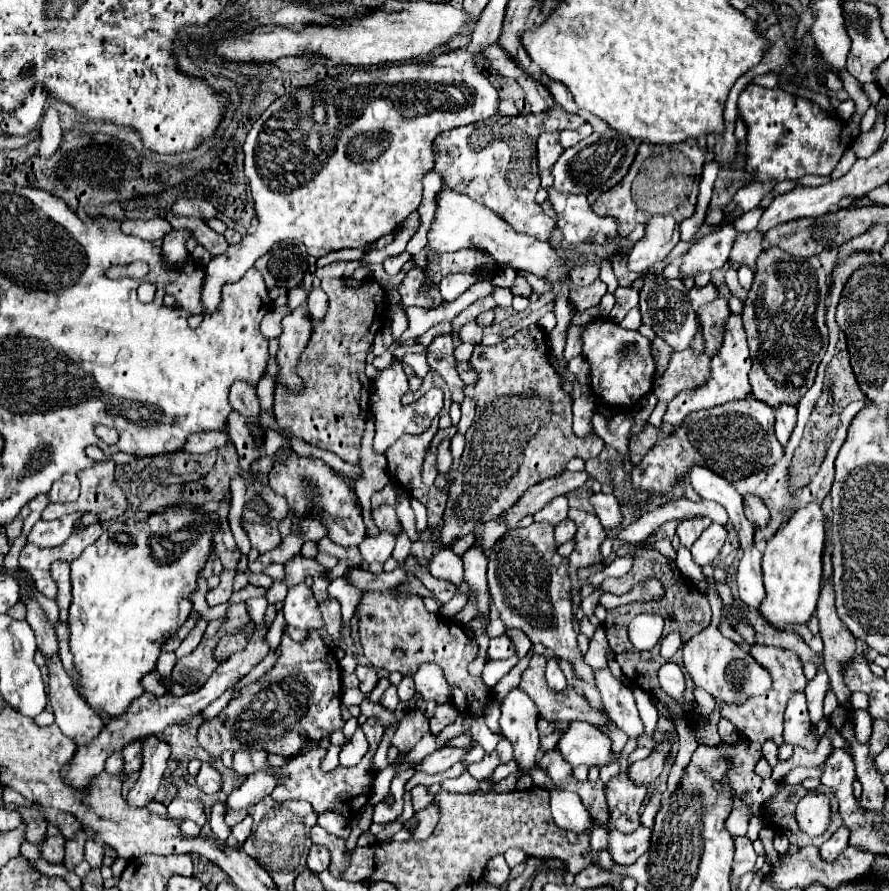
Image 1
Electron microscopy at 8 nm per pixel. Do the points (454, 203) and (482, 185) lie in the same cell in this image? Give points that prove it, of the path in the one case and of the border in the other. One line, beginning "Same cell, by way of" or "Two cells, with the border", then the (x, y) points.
Two cells, with the border (443, 186), (470, 196), (473, 200), (476, 200), (479, 204), (484, 204), (504, 219)

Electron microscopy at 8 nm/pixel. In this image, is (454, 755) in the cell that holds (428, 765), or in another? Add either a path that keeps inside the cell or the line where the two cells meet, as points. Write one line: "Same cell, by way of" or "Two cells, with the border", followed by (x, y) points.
Same cell, by way of (441, 763)

